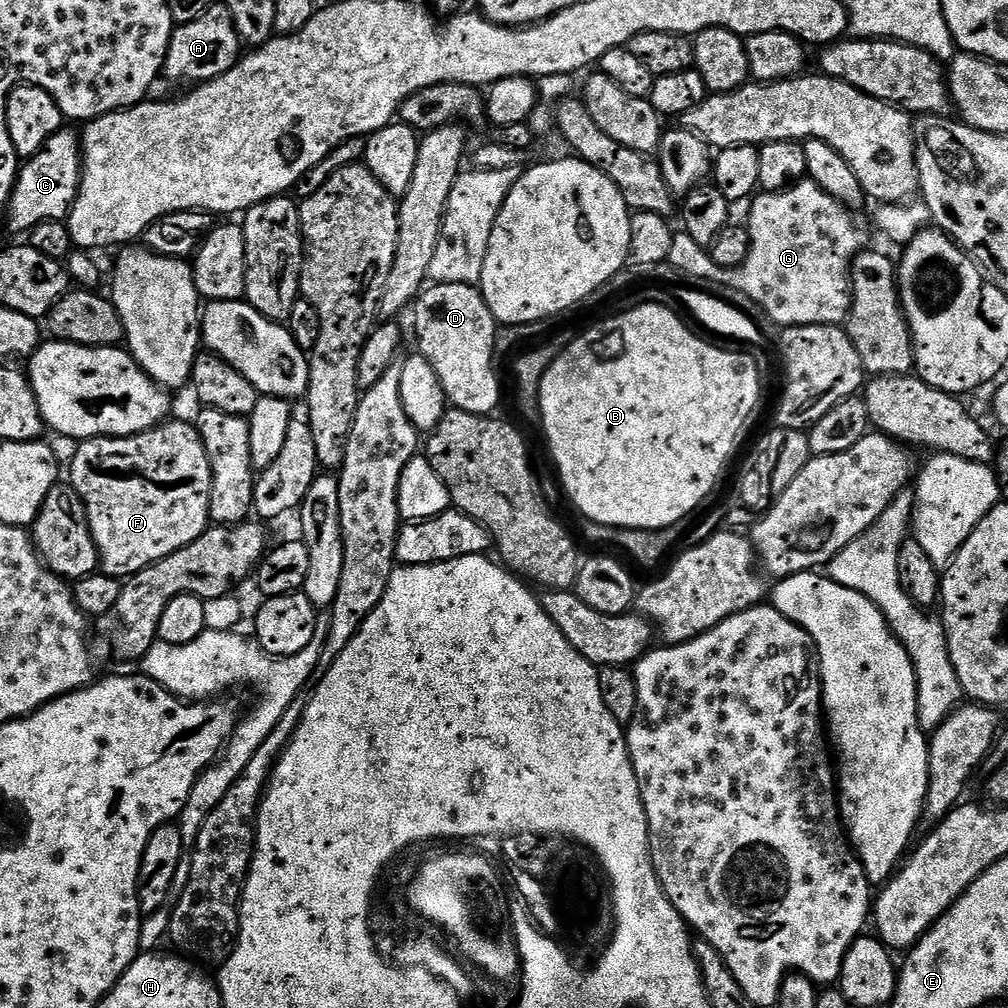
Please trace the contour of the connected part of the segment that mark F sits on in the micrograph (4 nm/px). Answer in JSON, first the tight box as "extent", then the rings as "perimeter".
{"extent":[70,420,212,578],"perimeter":[[[174,420],[161,424],[159,428],[152,428],[149,432],[140,432],[135,437],[101,436],[94,440],[83,441],[77,447],[80,449],[72,456],[72,477],[70,477],[70,483],[86,506],[90,534],[92,535],[92,540],[96,543],[98,564],[106,576],[115,576],[117,578],[134,576],[146,566],[150,566],[154,562],[158,562],[162,558],[182,550],[187,544],[193,544],[210,527],[208,507],[210,506],[210,490],[212,489],[212,471],[210,470],[210,462],[206,458],[206,446],[198,434],[195,423],[188,422],[188,424],[183,424],[180,420]]]}

